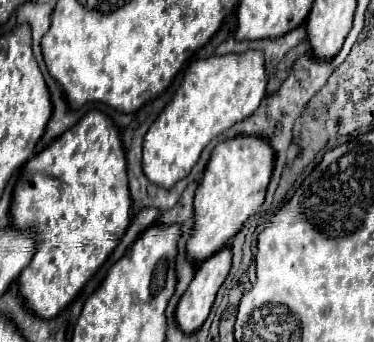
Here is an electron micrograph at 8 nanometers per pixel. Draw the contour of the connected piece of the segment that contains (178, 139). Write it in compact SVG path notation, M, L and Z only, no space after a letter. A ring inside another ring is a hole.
M252 50L244 54L194 60L186 68L184 80L172 102L162 110L162 114L144 136L144 174L148 174L148 180L164 188L172 188L178 180L190 174L206 144L236 122L248 118L258 108L264 96L264 52Z

